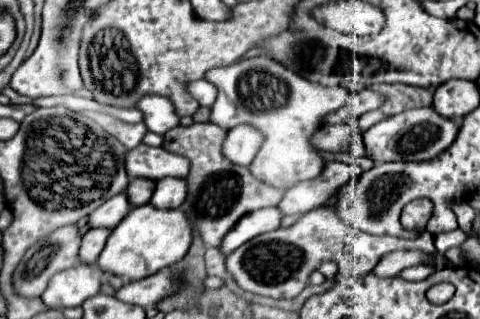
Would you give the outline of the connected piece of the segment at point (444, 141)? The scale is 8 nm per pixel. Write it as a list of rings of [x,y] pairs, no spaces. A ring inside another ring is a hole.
[[[428,106],[428,108],[406,110],[374,124],[370,130],[364,132],[364,142],[370,152],[370,158],[376,162],[392,162],[392,160],[422,162],[442,154],[448,146],[452,146],[458,130],[460,130],[458,122],[438,114],[432,106]],[[404,138],[406,138],[406,154],[404,154]]]

